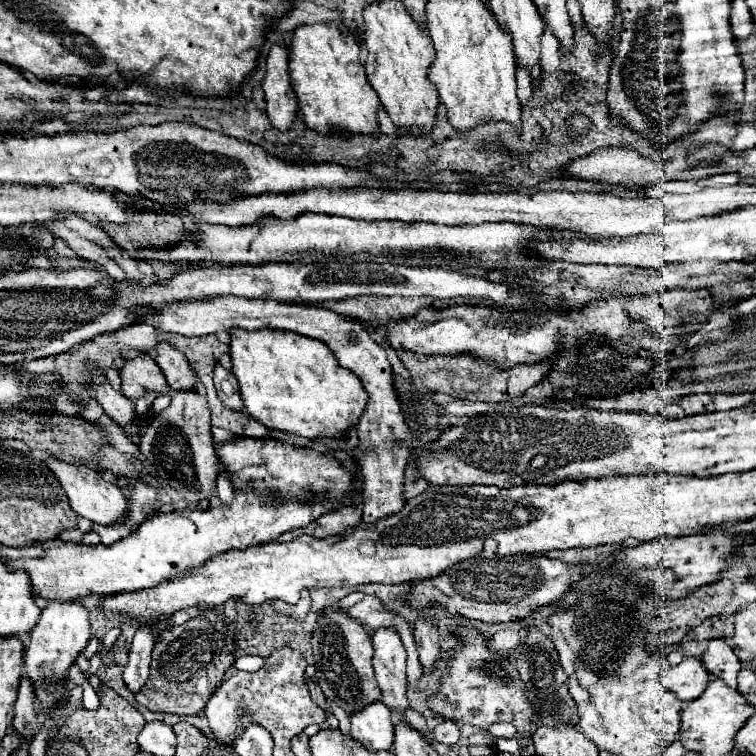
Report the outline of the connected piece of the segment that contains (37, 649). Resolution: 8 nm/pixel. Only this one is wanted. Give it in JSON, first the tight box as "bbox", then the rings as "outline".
{"bbox":[26,600,90,708],"outline":[[[46,600],[46,608],[40,614],[38,624],[30,632],[30,644],[26,648],[26,674],[34,682],[36,700],[44,708],[50,708],[64,700],[66,694],[66,678],[68,668],[76,660],[76,656],[86,648],[90,640],[90,618],[88,610],[76,600]]]}

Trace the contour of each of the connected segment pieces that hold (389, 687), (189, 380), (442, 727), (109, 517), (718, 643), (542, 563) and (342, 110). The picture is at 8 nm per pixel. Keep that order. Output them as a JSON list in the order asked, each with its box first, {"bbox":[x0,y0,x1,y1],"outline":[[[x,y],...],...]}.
[{"bbox":[372,628,408,710],"outline":[[[378,628],[372,634],[372,644],[374,644],[374,670],[376,670],[376,680],[382,690],[382,702],[392,708],[392,710],[404,710],[408,708],[406,702],[406,650],[400,640],[400,634],[396,628]]]},{"bbox":[154,342,196,390],"outline":[[[158,342],[154,346],[154,352],[156,352],[154,360],[160,366],[160,370],[164,372],[168,386],[172,386],[176,390],[196,386],[196,378],[194,378],[194,372],[190,368],[190,362],[186,360],[186,356],[182,352],[178,352],[168,342]]]},{"bbox":[434,720,460,745],"outline":[[[447,720],[434,728],[434,738],[445,745],[454,745],[459,741],[460,729],[456,722]]]},{"bbox":[44,456,126,524],"outline":[[[54,456],[46,458],[44,464],[58,478],[58,482],[64,488],[64,492],[70,500],[70,506],[74,508],[76,514],[80,514],[80,516],[84,516],[84,518],[88,518],[96,524],[114,524],[114,522],[122,520],[122,516],[126,512],[126,498],[120,492],[120,488],[112,482],[106,482],[96,468],[90,468],[88,464],[66,462],[66,460],[60,460],[60,458],[54,458]]]},{"bbox":[702,638,742,688],"outline":[[[710,638],[706,642],[702,662],[710,674],[722,678],[730,688],[736,688],[736,674],[742,668],[742,662],[724,638]]]},{"bbox":[408,546,584,624],"outline":[[[486,546],[484,556],[464,560],[462,564],[454,564],[436,578],[414,584],[408,594],[408,602],[416,608],[424,608],[428,602],[438,602],[450,614],[478,618],[488,624],[508,622],[514,618],[524,618],[544,604],[558,602],[582,572],[584,568],[580,566],[568,566],[542,554],[496,556],[494,546]]]},{"bbox":[288,24,380,134],"outline":[[[302,24],[292,32],[288,72],[298,96],[300,116],[308,128],[326,132],[326,128],[348,130],[356,134],[374,134],[378,130],[376,108],[380,104],[360,62],[358,40],[342,24]]]}]

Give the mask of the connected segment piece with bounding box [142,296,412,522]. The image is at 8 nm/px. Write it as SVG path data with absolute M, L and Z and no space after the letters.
M222 296L222 298L214 298L214 300L182 302L182 304L174 304L174 306L164 306L162 312L144 316L142 322L148 322L148 324L160 328L162 332L178 332L182 336L206 336L206 334L216 334L220 330L230 330L230 328L244 328L244 330L278 328L278 330L292 330L292 332L298 332L302 336L326 342L330 346L330 350L336 354L340 366L354 372L360 378L360 382L364 384L364 390L368 392L368 406L366 406L364 414L358 420L358 426L356 426L358 440L360 440L356 450L360 456L358 462L362 466L360 468L360 472L362 472L362 520L364 522L376 522L382 516L396 514L402 510L402 506L404 506L402 482L404 482L404 468L408 462L408 454L412 450L412 446L408 444L412 434L410 434L408 426L404 424L404 416L400 412L400 402L398 402L394 380L392 380L392 366L386 358L386 352L360 322L344 318L344 316L336 314L334 310L326 310L326 308L314 308L314 306L304 306L304 304L282 304L282 302L274 302L274 300L248 300L248 298L238 298L238 296Z

